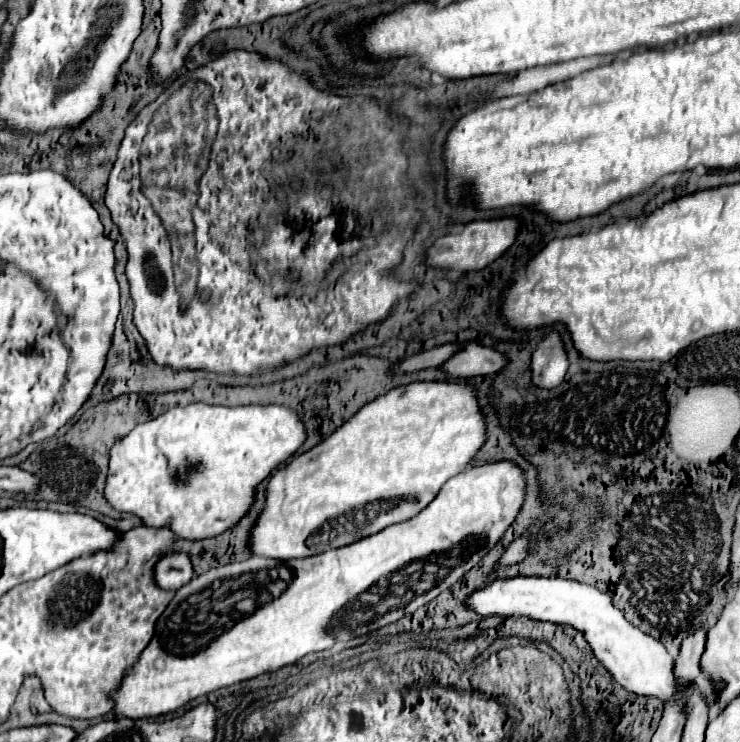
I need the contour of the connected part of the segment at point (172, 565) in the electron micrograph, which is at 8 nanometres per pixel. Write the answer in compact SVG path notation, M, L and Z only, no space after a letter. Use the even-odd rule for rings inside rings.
M168 552L158 560L154 568L154 576L164 590L178 590L182 584L190 582L194 576L194 566L192 560L186 552Z

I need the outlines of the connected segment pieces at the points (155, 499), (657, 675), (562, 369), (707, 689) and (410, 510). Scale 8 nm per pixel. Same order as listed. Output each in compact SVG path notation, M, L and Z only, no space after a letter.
M202 402L188 404L184 408L176 406L176 408L170 408L168 412L164 412L162 416L150 420L150 422L138 424L126 438L122 438L120 442L114 444L114 448L110 452L110 470L108 470L108 478L106 478L106 498L108 498L108 504L112 504L112 508L116 508L120 512L132 512L132 514L140 516L146 526L154 526L154 528L162 526L164 528L164 526L168 526L168 520L170 520L170 530L178 538L184 538L184 540L212 538L212 536L218 536L218 534L226 532L232 526L236 526L252 510L256 486L264 478L268 478L274 468L278 468L282 462L286 462L304 444L304 440L306 440L306 426L304 426L304 422L298 418L296 410L286 408L286 406L270 404L270 406L226 408L226 406L210 406L210 404L202 404Z
M518 576L510 580L494 580L484 590L472 592L468 598L468 606L480 616L528 616L532 620L576 628L584 634L594 656L612 674L612 678L632 694L658 696L660 700L668 700L678 690L672 672L674 658L666 652L664 644L632 626L622 616L622 612L612 606L610 596L598 592L594 586L566 580L560 576Z
M548 332L532 354L532 380L540 388L554 388L564 380L568 370L568 354L560 332Z
M706 682L706 684L704 684L704 688L702 688L702 696L704 696L708 708L712 708L712 706L718 702L718 696L720 696L722 690L724 690L724 684L722 684L722 682L712 682L712 684Z
M410 382L406 386L398 386L382 396L378 396L376 400L368 402L364 408L360 408L344 426L340 426L334 434L330 434L330 438L326 438L324 442L320 442L318 446L314 446L312 450L296 456L292 462L288 462L284 468L280 468L268 482L266 486L266 510L262 512L262 516L258 518L258 524L254 526L252 532L252 546L254 546L254 554L264 554L270 558L280 558L280 560L288 560L288 558L306 558L306 556L316 556L322 554L326 550L332 548L342 548L348 544L354 544L354 540L362 540L366 536L372 536L376 532L380 532L386 526L410 520L412 516L416 516L418 512L422 512L442 490L442 486L456 476L458 472L462 472L464 468L470 466L472 458L478 454L478 450L484 446L486 438L488 438L488 428L486 428L486 416L480 408L480 398L478 398L478 386L472 382Z

